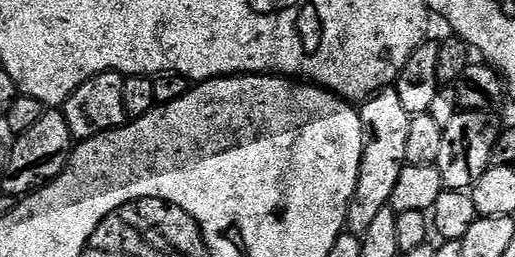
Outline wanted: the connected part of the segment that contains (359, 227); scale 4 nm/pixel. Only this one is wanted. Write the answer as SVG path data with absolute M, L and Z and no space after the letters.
M393 86L367 99L358 107L358 112L363 125L363 155L355 195L347 209L346 229L362 236L373 224L373 219L391 203L394 185L406 166L406 141L412 117L404 109Z

